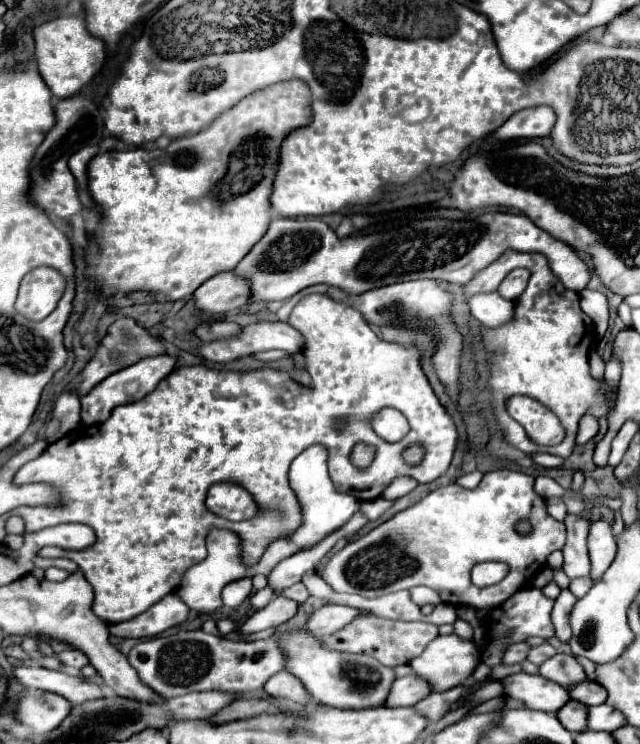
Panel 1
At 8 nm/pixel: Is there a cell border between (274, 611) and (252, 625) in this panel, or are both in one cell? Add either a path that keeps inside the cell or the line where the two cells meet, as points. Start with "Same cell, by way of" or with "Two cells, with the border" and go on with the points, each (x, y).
Same cell, by way of (263, 619)

